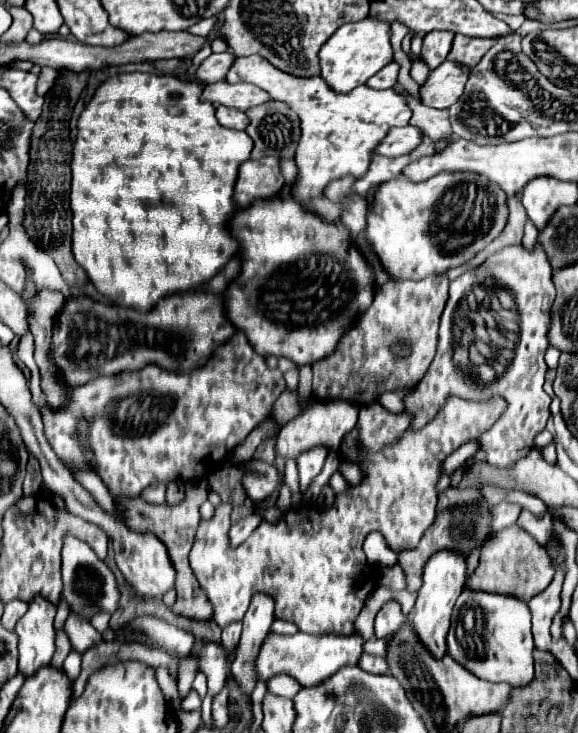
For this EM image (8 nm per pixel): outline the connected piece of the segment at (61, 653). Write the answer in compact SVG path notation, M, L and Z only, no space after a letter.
M58 631L58 635L56 635L56 653L54 653L50 665L54 669L60 669L62 671L62 663L68 657L68 653L70 653L70 641L68 641L68 637L66 637L64 631Z

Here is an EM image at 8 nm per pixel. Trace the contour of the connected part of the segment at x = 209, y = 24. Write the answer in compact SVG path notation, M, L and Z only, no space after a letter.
M215 17L202 18L198 23L194 24L194 27L190 27L188 31L190 33L196 33L196 35L208 35L214 29L216 22L217 19Z

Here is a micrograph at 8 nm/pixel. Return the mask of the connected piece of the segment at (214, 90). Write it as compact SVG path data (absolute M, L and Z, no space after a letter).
M218 81L218 83L210 83L204 87L202 99L208 99L212 103L220 103L226 107L234 107L240 111L248 111L256 105L268 103L272 101L272 97L262 91L260 87L254 87L250 83L226 83L226 81Z

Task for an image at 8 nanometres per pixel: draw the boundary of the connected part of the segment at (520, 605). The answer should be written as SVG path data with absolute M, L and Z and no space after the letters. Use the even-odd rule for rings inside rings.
M464 589L458 599L460 601L456 605L452 625L450 625L450 631L448 631L448 637L446 637L450 655L458 663L466 665L480 679L494 681L494 683L504 681L512 687L520 687L520 685L530 683L530 679L534 677L534 659L532 659L534 643L532 643L532 633L530 633L530 609L528 609L528 605L520 599L514 599L512 595L484 593L484 591L472 591L472 589ZM468 595L476 597L474 605L478 605L480 611L482 611L484 657L470 657L466 647L460 643L460 637L458 637L458 629L464 623L464 607L468 607Z

